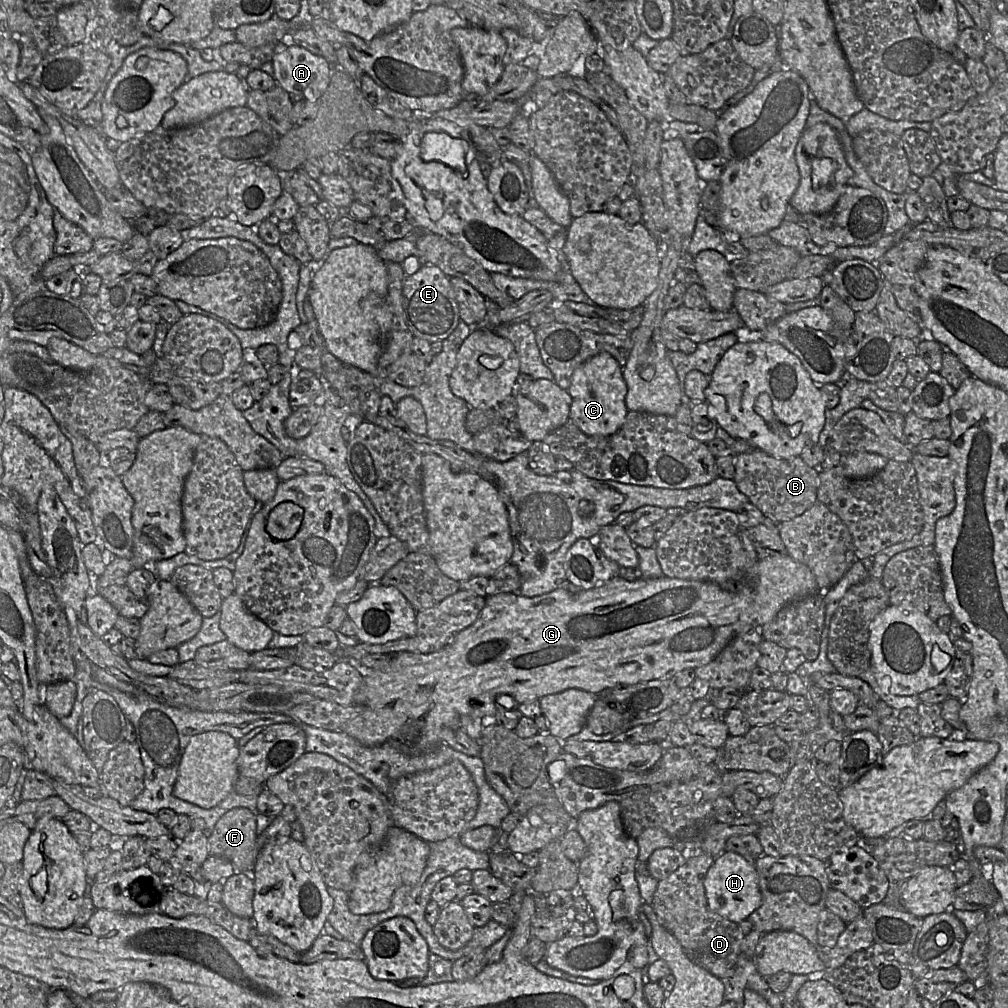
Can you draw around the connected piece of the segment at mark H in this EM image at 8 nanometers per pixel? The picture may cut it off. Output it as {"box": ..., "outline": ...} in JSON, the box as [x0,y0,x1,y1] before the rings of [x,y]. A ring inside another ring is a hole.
{"box":[704,851,762,923],"outline":[[[726,851],[714,859],[704,879],[708,909],[725,919],[740,923],[762,904],[762,893],[755,862],[750,862],[740,854]]]}

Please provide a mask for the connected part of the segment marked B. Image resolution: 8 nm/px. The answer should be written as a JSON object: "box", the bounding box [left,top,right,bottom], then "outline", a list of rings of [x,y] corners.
{"box":[734,450,819,523],"outline":[[[755,450],[735,455],[734,482],[764,516],[781,523],[801,515],[817,502],[819,472],[809,467],[800,457],[777,459],[761,450]]]}

